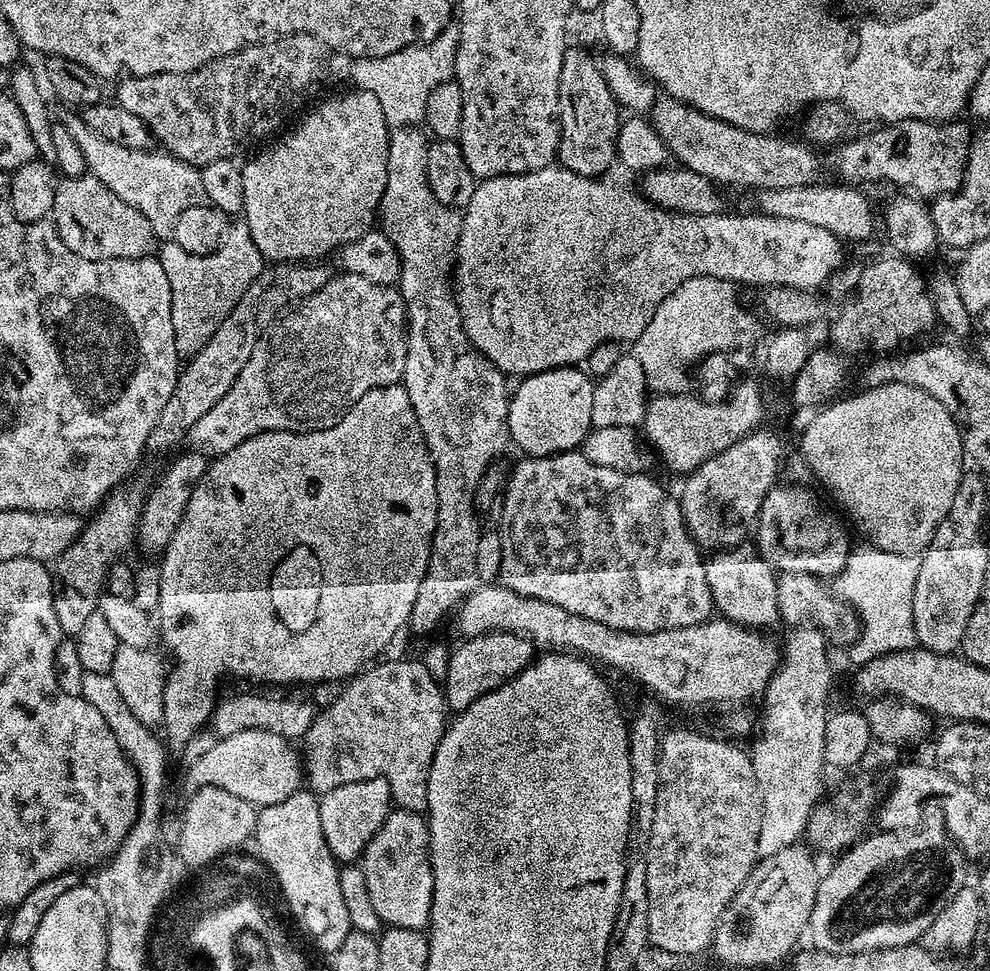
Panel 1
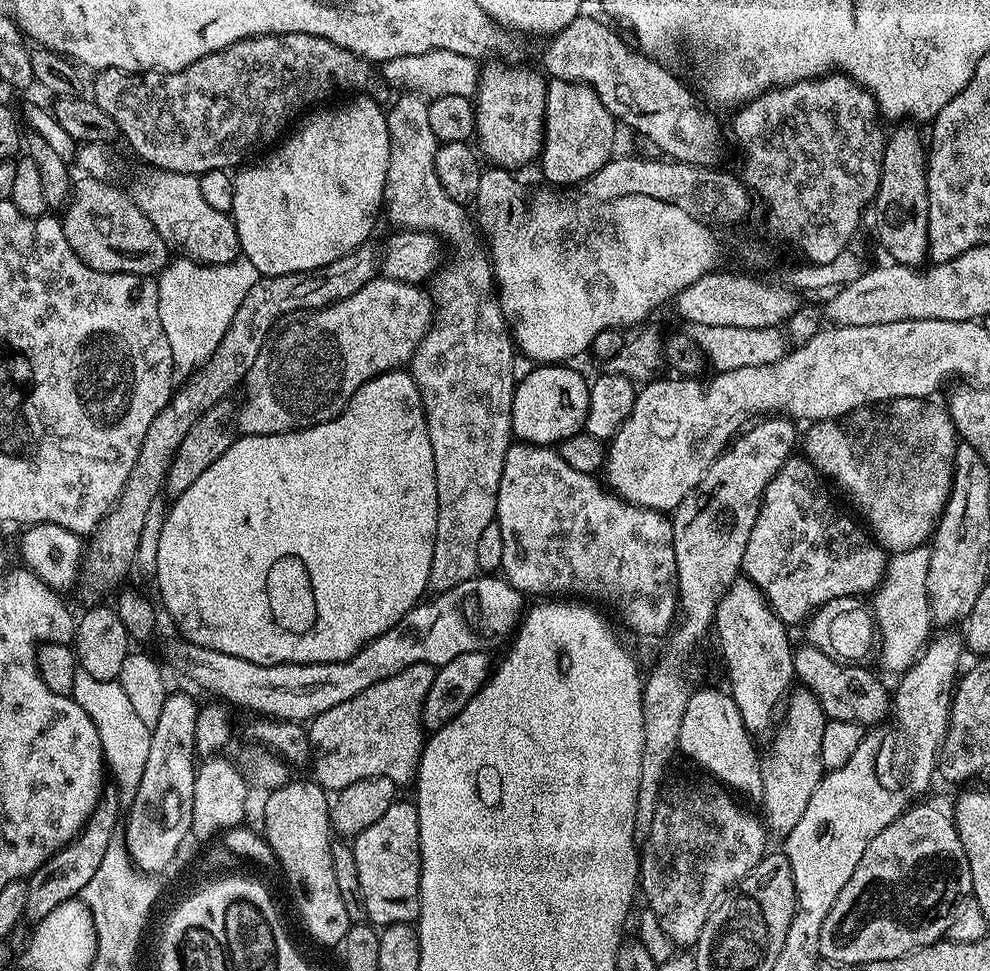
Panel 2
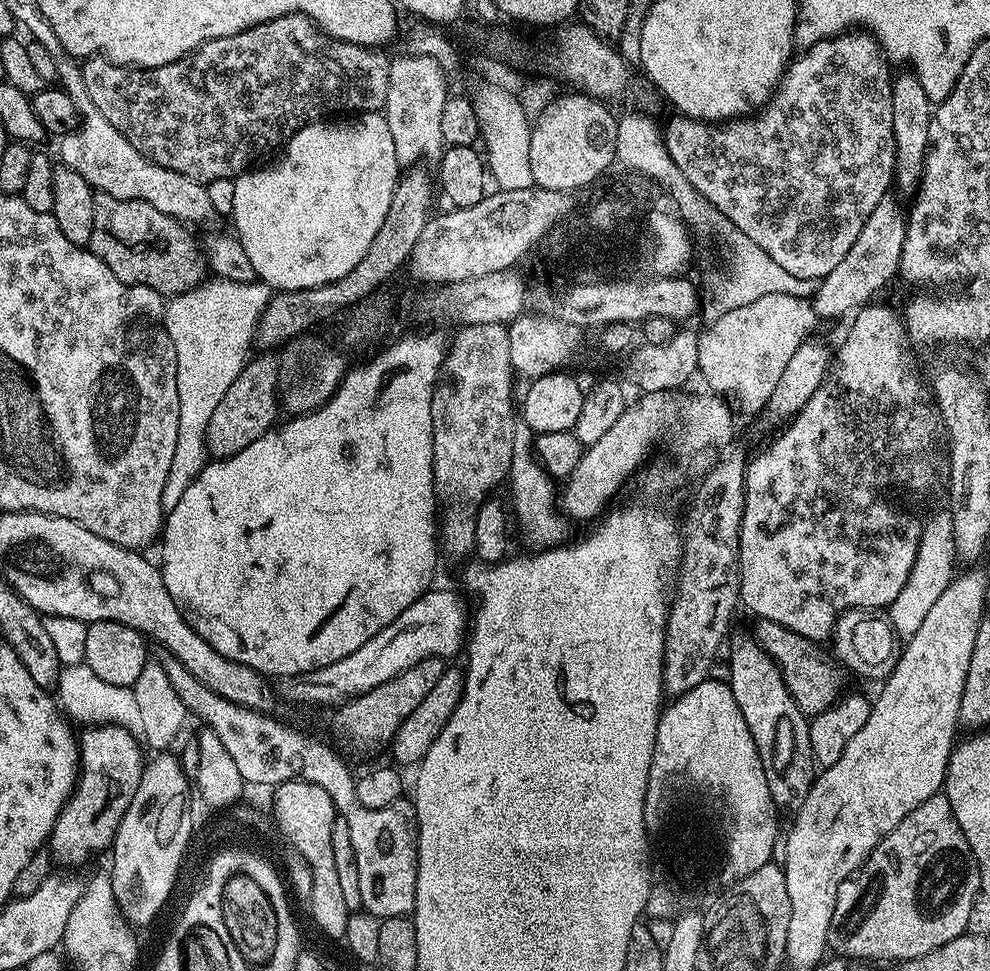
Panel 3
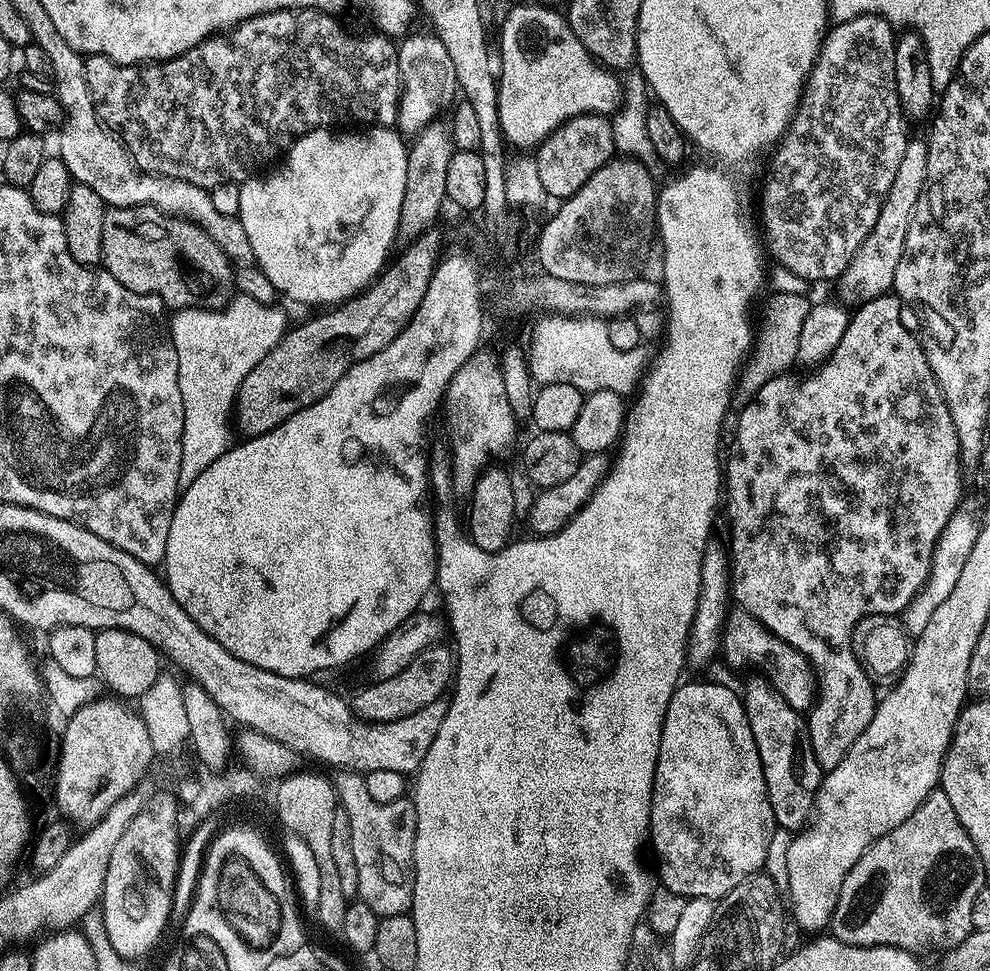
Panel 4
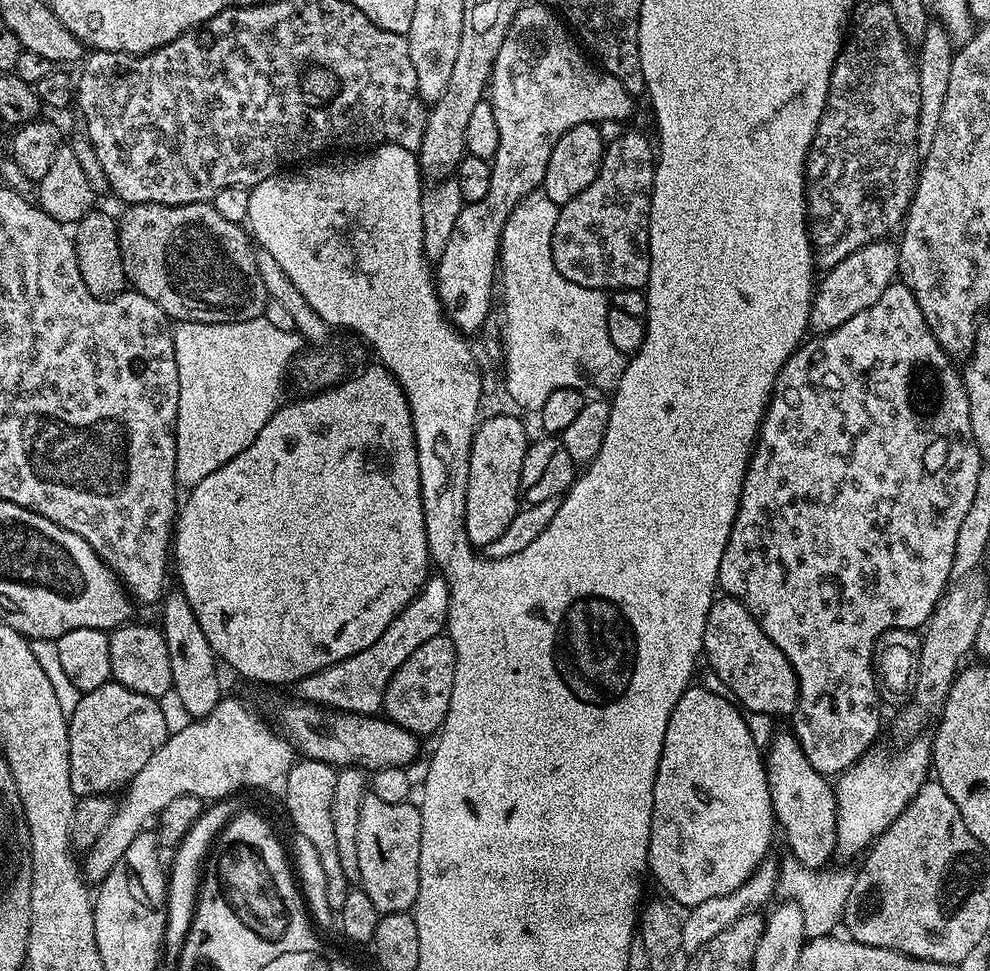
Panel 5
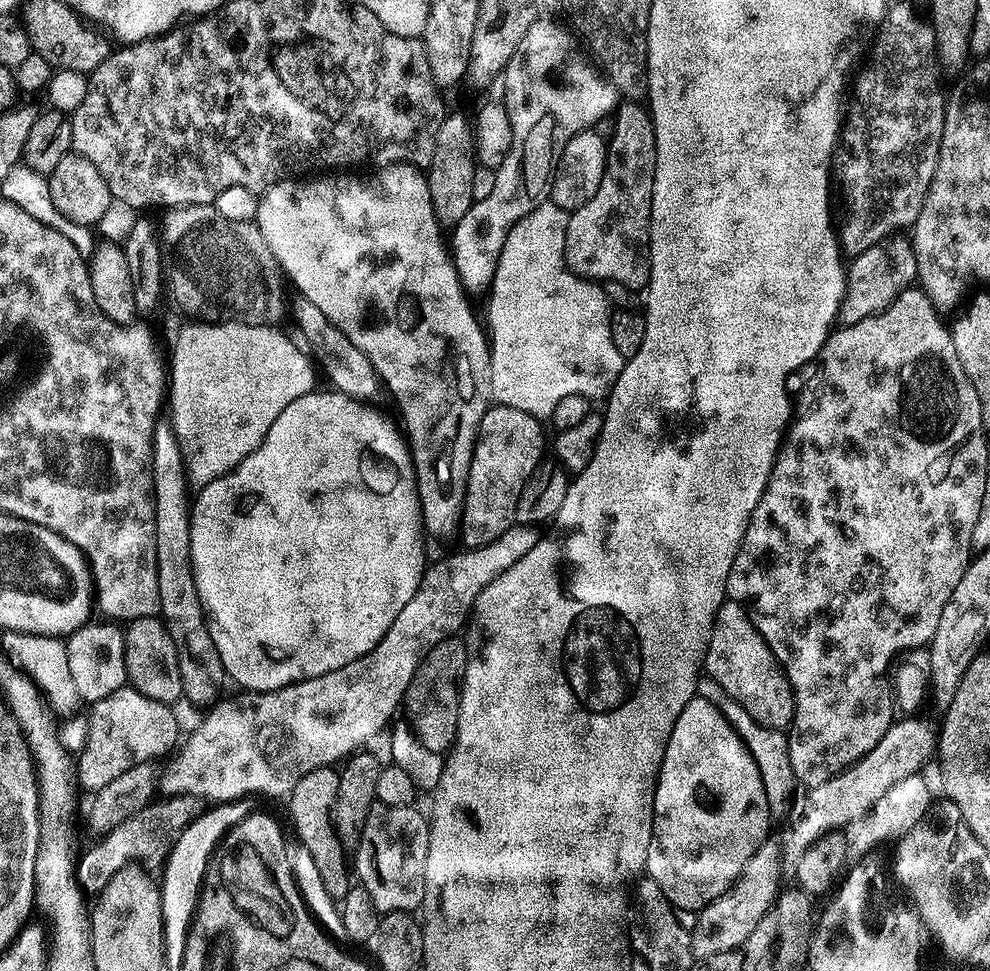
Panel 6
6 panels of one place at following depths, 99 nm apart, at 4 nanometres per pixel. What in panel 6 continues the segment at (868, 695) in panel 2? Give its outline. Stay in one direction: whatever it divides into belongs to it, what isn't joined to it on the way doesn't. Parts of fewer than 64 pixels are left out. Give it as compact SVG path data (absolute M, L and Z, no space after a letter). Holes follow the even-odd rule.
M726 598L712 623L712 633L708 639L708 649L704 655L703 671L750 718L754 718L767 728L787 729L794 714L794 694L788 675L774 658L774 654L758 634L754 622L748 616L748 609L738 600Z

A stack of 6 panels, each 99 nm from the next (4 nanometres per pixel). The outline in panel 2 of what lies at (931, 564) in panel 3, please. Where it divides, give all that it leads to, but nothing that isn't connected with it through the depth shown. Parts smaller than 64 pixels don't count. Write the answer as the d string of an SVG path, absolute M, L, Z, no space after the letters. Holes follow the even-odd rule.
M921 546L912 548L909 552L897 552L887 561L883 579L871 593L870 607L872 615L876 617L878 656L880 652L880 660L888 672L896 672L895 674L907 672L929 639L930 617L926 590L926 574L929 566L930 551L927 547Z

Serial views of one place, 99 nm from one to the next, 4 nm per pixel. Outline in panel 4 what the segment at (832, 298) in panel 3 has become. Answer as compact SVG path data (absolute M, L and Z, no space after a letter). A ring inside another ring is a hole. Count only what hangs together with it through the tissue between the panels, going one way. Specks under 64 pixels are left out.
M909 137L906 151L902 154L901 165L894 176L894 183L890 186L890 193L884 200L882 210L879 211L878 221L874 229L867 235L859 250L855 252L850 266L847 267L840 282L845 288L860 294L860 298L872 300L874 297L885 295L893 284L894 273L898 268L898 261L905 249L906 233L910 228L913 212L920 201L921 192L926 180L926 167L929 162L928 141L925 137Z

